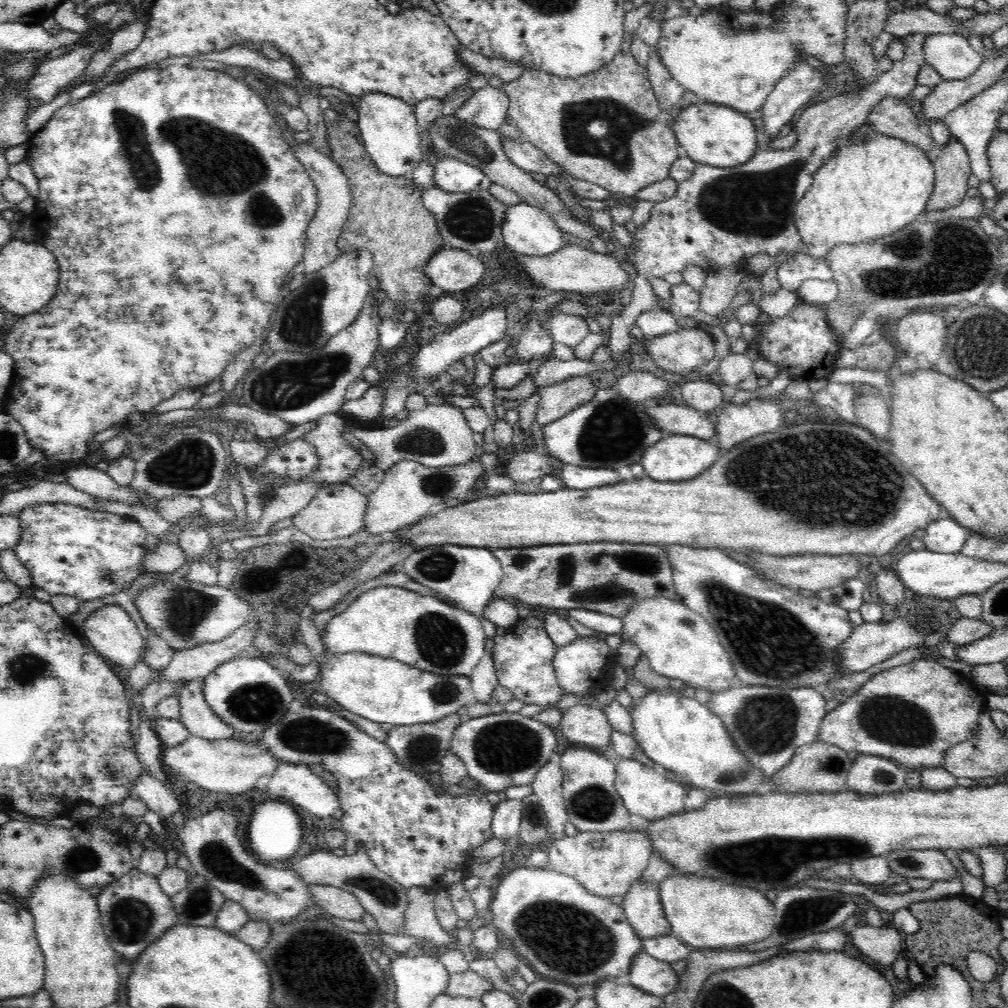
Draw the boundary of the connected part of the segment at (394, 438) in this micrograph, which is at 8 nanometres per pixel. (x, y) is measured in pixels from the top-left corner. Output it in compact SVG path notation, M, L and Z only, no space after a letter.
M431 403L422 411L406 412L404 419L394 428L354 430L354 436L372 450L375 455L374 464L384 472L402 460L419 462L423 468L458 466L470 462L478 449L473 431L464 417L464 410Z

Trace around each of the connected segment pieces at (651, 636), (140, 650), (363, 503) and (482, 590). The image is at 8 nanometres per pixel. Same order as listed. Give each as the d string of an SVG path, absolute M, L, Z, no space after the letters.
M644 598L644 600L632 604L632 608L624 614L622 622L621 638L636 644L640 648L641 653L650 661L654 672L672 680L680 680L695 689L708 688L712 693L728 690L728 688L738 683L735 678L734 665L732 665L728 652L720 643L720 639L718 639L718 635L716 635L712 625L701 614L690 610L680 600Z
M111 602L100 609L94 609L83 622L79 632L88 638L96 652L122 668L130 670L143 658L145 641L136 627L136 622L120 605Z
M348 482L328 484L312 498L311 504L307 508L293 517L293 525L314 540L334 540L334 538L352 536L364 529L368 502L369 497L358 492Z
M443 544L414 549L408 551L402 564L410 579L433 588L439 596L476 615L478 619L483 618L483 610L503 577L500 561L491 549L484 547Z

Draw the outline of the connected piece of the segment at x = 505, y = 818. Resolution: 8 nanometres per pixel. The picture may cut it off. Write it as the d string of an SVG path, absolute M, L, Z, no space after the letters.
M522 799L497 802L492 819L492 834L502 841L518 838L522 822Z

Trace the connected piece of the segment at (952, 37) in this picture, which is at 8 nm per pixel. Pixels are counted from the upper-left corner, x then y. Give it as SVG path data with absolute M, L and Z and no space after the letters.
M953 33L928 36L923 44L925 62L933 66L946 81L969 77L986 56L974 51L968 39Z

